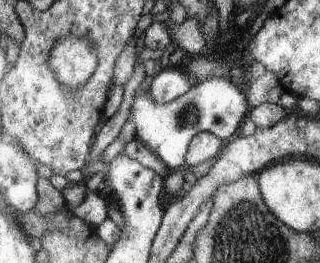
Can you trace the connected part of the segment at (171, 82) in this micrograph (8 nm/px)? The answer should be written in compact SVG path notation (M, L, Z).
M164 69L154 77L152 85L148 87L148 95L154 103L166 105L184 95L192 85L194 83L190 83L186 73L180 73L176 69Z

